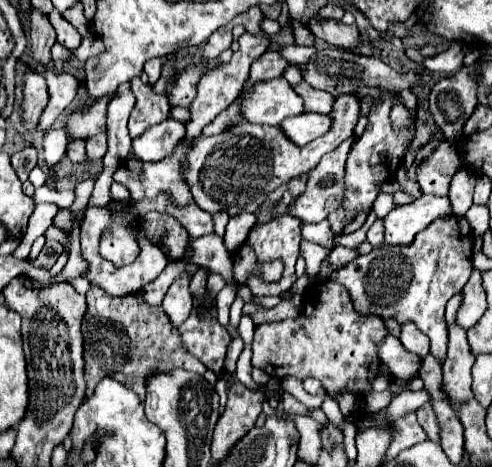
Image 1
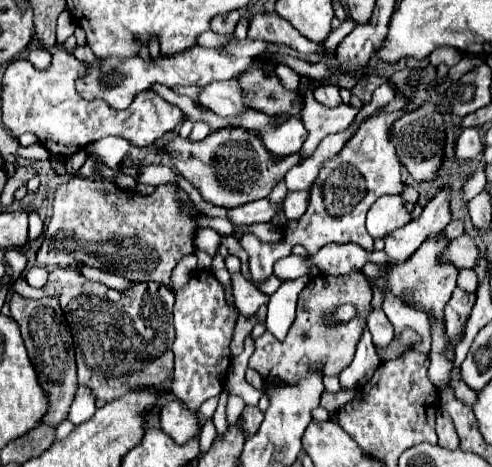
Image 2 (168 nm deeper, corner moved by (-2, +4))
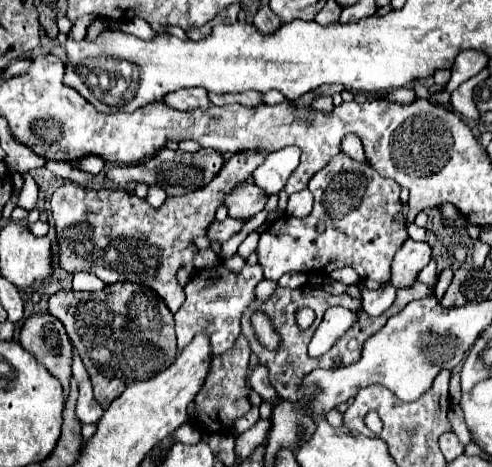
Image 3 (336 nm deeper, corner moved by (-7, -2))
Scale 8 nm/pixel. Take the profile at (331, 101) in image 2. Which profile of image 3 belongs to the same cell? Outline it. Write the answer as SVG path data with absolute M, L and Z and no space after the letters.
M317 96L311 104L313 110L319 110L319 112L333 112L333 98L331 96Z

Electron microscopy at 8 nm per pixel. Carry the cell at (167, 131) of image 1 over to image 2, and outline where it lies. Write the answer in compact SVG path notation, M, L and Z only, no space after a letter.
M222 128L212 132L202 142L190 142L188 138L176 136L164 150L174 168L202 194L202 198L214 206L236 208L246 202L266 198L276 186L278 178L274 166L278 164L266 152L262 140L242 128Z

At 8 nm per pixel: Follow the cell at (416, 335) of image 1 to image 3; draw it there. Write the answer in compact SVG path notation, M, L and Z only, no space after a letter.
M351 267L334 270L329 276L345 285L353 285L360 280L359 275Z

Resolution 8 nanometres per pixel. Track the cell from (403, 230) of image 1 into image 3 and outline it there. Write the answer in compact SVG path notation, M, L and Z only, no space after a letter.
M405 240L403 246L397 250L391 266L391 284L395 288L411 286L423 266L431 260L431 246L427 242Z

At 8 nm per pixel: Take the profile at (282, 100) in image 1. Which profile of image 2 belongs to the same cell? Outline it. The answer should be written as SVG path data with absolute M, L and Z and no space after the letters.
M236 80L212 82L204 86L196 100L202 108L218 114L218 116L234 116L238 112L248 110L240 96L240 84Z

